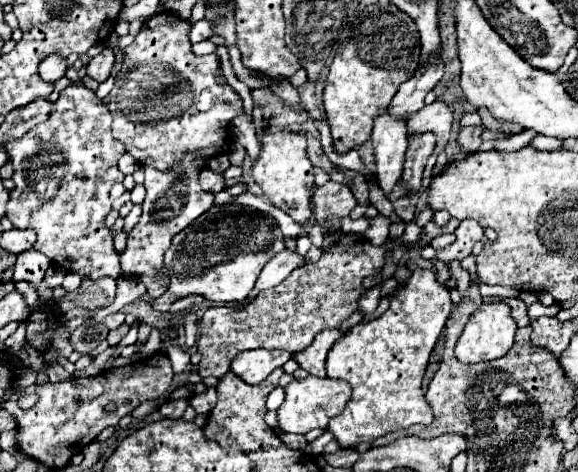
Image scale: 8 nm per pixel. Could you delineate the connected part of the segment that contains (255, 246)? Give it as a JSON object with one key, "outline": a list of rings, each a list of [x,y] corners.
{"outline":[[[234,204],[212,206],[208,214],[202,214],[192,222],[192,226],[186,226],[176,234],[172,246],[166,250],[164,266],[170,276],[168,292],[157,299],[145,294],[142,299],[158,312],[168,312],[174,300],[190,294],[200,294],[216,302],[244,302],[264,264],[274,256],[274,252],[282,252],[284,248],[284,236],[270,214]]]}

